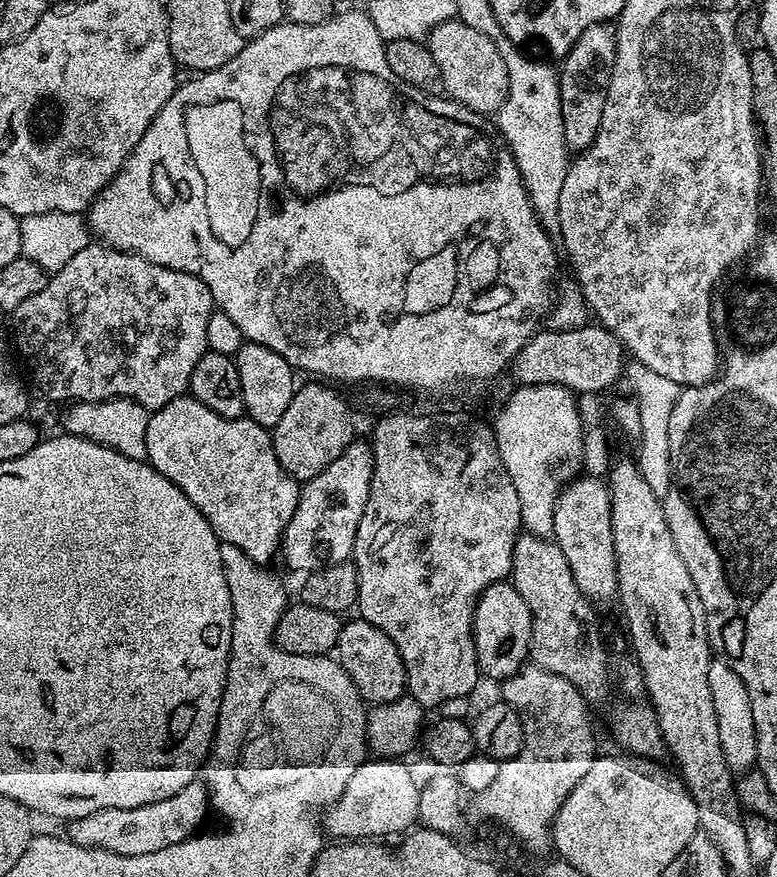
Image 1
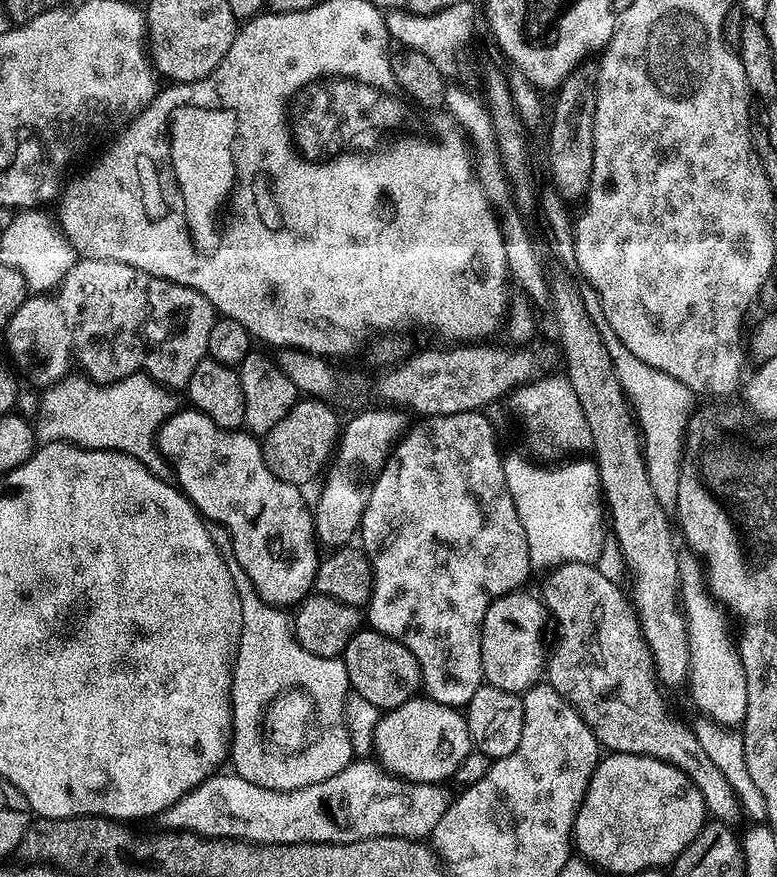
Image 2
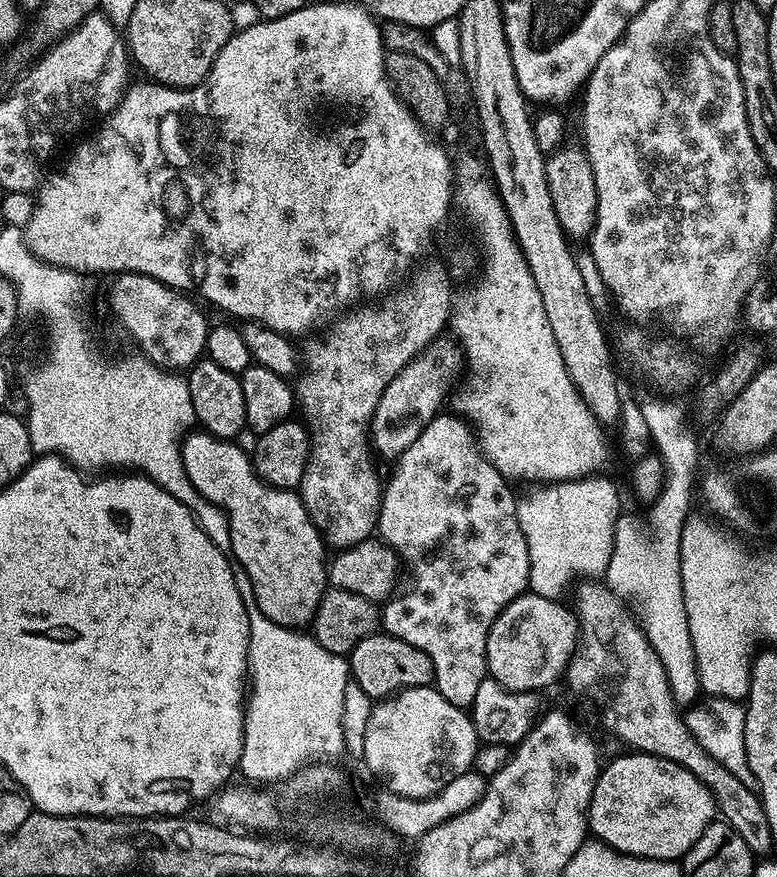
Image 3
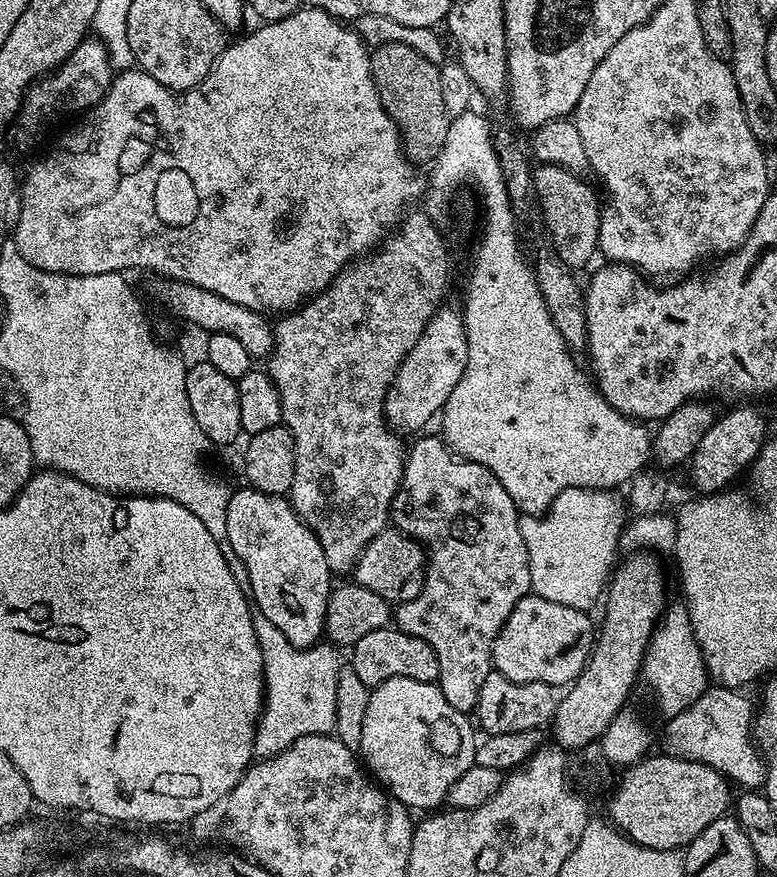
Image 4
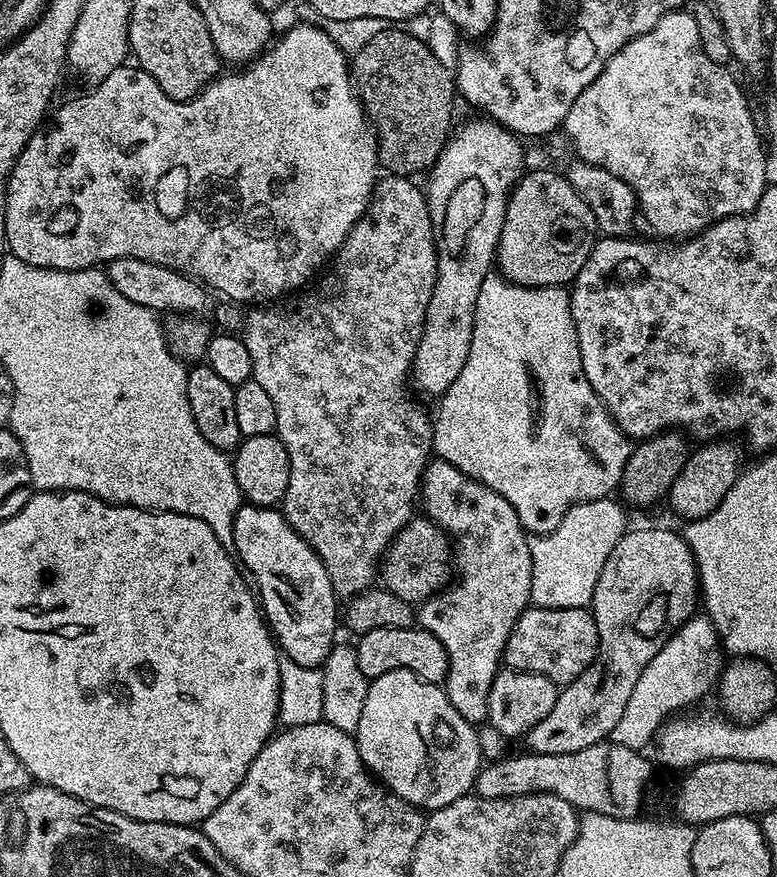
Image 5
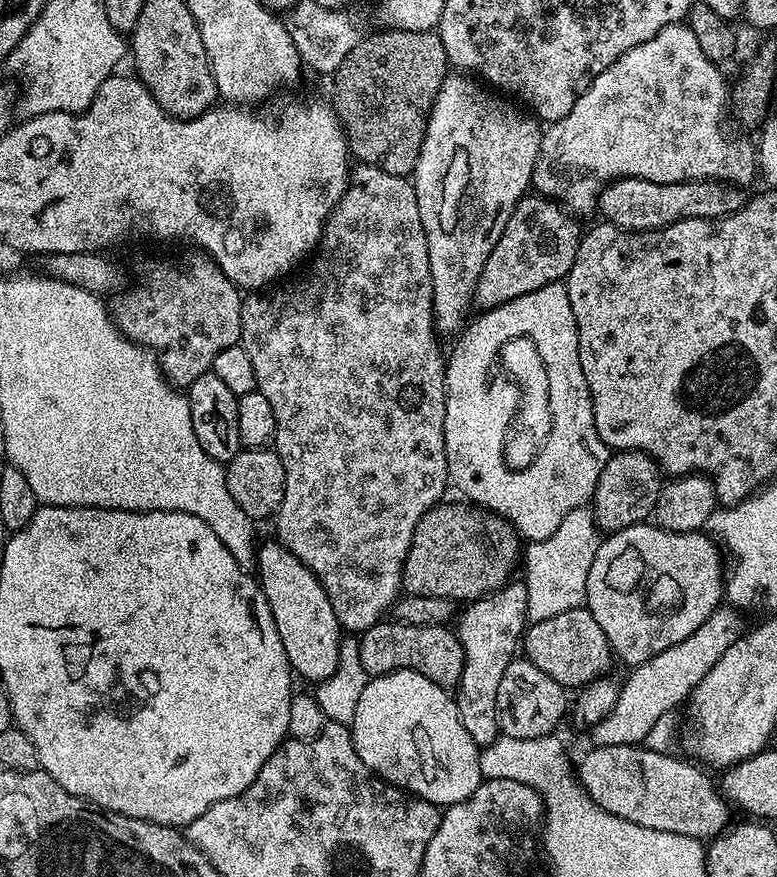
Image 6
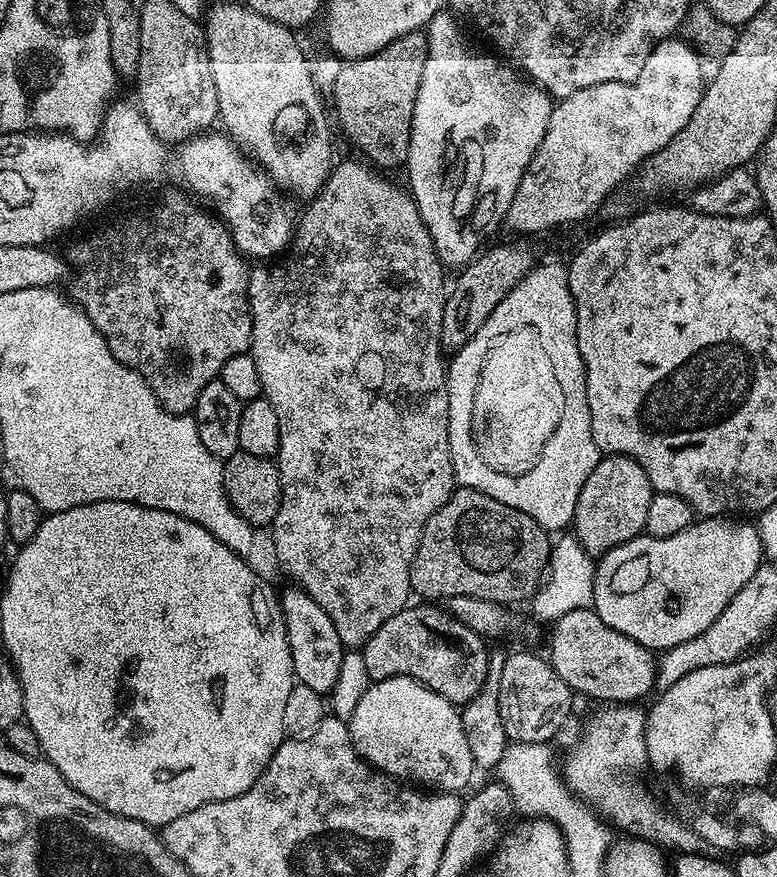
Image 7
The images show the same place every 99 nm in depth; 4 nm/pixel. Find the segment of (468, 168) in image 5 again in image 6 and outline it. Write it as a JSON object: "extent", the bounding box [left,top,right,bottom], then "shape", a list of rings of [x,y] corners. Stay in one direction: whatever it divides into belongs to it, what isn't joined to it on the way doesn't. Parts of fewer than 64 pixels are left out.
{"extent":[410,75,541,337],"shape":[[[471,75],[445,76],[428,115],[422,150],[410,177],[418,198],[418,214],[422,214],[422,226],[426,230],[434,322],[441,337],[455,337],[469,319],[468,307],[471,309],[474,304],[478,274],[482,274],[482,266],[486,266],[490,250],[498,246],[498,238],[502,238],[502,230],[506,230],[506,222],[510,222],[514,206],[518,206],[518,202],[529,191],[540,153],[541,135],[541,121],[511,99],[489,90]]]}

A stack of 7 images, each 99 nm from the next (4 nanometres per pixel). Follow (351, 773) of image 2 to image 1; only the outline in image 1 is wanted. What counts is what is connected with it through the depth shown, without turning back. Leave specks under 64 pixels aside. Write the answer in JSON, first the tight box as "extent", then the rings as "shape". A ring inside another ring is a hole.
{"extent":[66,758,421,856],"shape":[[[372,758],[356,767],[346,790],[334,804],[328,806],[326,816],[323,815],[325,833],[336,840],[374,840],[409,831],[419,819],[421,787],[409,768],[402,763],[395,759]],[[193,782],[178,790],[178,794],[162,798],[162,802],[154,802],[150,806],[107,808],[86,814],[86,818],[67,821],[66,836],[73,844],[83,848],[101,848],[113,852],[115,856],[154,854],[154,850],[166,850],[166,846],[174,846],[189,836],[197,835],[205,827],[204,819],[208,812],[208,789],[203,783]]]}

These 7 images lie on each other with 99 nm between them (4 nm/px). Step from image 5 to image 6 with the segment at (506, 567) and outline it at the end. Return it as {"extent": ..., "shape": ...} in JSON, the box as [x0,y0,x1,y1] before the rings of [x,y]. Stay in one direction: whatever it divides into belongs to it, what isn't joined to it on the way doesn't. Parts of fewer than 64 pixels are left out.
{"extent":[454,582,529,746],"shape":[[[509,582],[496,592],[479,596],[465,608],[468,609],[459,613],[454,624],[454,631],[464,651],[462,678],[454,689],[454,699],[466,734],[474,738],[477,746],[485,746],[501,735],[496,709],[498,686],[502,683],[502,674],[506,674],[506,666],[510,666],[521,647],[529,623],[526,586],[523,582]]]}

